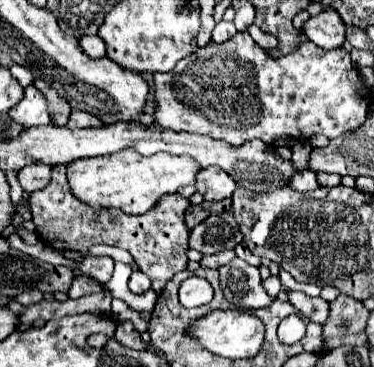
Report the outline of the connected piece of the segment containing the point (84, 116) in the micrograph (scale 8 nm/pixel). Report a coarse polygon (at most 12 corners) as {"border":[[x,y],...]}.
{"border":[[72,111],[68,127],[102,127],[104,123],[86,111]]}

